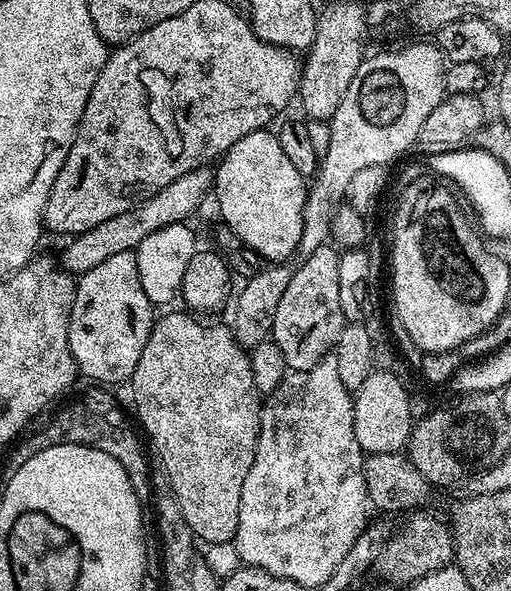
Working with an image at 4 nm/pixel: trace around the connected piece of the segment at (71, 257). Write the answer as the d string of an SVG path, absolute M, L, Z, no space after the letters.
M200 167L197 171L186 173L178 177L166 189L154 193L154 197L147 199L145 203L140 204L135 211L120 213L118 217L110 217L110 221L102 221L102 225L94 225L86 233L75 236L72 243L64 252L61 253L60 259L63 270L79 277L85 275L94 265L102 265L106 257L114 257L114 253L126 253L127 251L135 252L138 244L146 241L150 233L162 229L171 223L183 223L191 220L191 215L200 207L200 202L204 198L209 198L210 192L214 187L214 175L208 167Z

